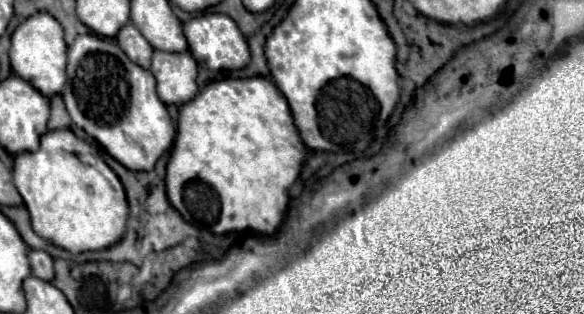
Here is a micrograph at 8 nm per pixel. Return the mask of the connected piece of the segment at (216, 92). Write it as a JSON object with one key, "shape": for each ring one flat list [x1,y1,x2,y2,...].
{"shape":[[252,76,218,80,208,84,194,102,180,106,178,134,166,166,166,194,182,218,202,230,214,234,242,230,274,234,284,218,288,188,296,182,304,156,306,146,298,136,288,102,268,78]]}

